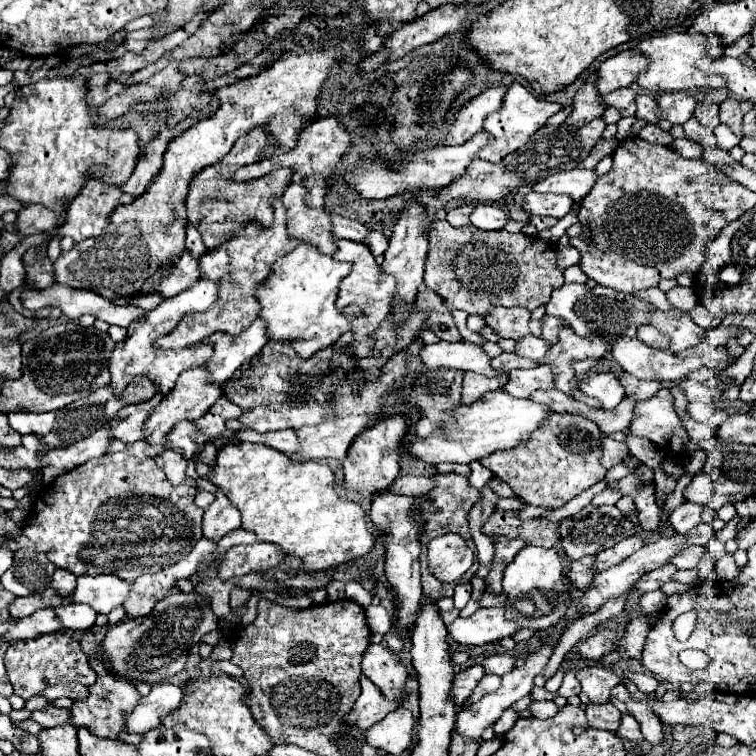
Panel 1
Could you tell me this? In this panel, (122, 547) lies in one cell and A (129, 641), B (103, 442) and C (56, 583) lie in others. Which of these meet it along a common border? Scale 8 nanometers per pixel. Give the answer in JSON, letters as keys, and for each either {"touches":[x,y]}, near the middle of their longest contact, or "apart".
{"A":"apart","B":{"touches":[72,469]},"C":{"touches":[67,570]}}

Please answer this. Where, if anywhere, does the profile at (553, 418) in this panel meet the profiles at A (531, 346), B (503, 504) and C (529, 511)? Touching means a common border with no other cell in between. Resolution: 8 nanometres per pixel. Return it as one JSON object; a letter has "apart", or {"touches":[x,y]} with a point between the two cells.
{"A":"apart","B":{"touches":[521,500]},"C":{"touches":[539,506]}}

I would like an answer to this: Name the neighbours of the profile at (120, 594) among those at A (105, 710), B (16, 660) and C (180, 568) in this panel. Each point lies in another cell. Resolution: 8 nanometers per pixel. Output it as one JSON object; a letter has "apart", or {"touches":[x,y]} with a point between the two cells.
{"A":"apart","B":"apart","C":{"touches":[128,595]}}

